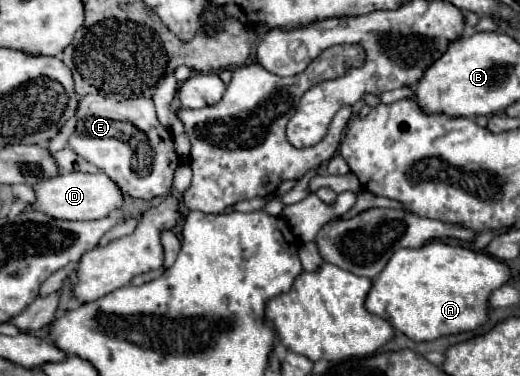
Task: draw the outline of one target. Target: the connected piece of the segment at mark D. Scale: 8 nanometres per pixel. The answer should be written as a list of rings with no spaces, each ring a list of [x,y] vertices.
[[[65,172],[57,178],[49,178],[33,186],[37,200],[31,204],[33,210],[45,212],[59,220],[99,220],[109,212],[117,210],[123,204],[123,192],[107,174],[81,174],[81,172]]]

